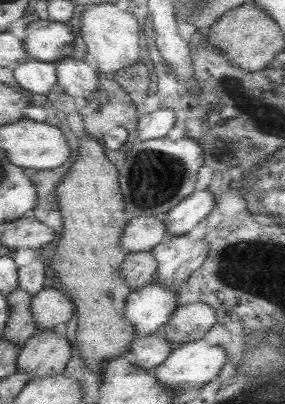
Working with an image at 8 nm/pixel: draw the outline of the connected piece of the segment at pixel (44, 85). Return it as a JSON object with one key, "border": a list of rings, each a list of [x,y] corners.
{"border":[[[30,59],[12,71],[20,91],[29,91],[35,96],[48,94],[56,84],[54,63]]]}

